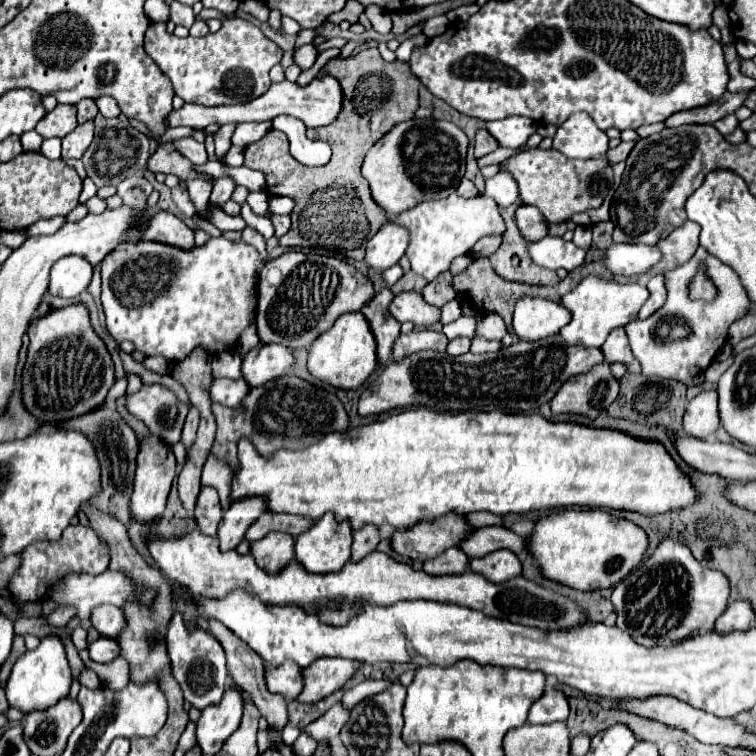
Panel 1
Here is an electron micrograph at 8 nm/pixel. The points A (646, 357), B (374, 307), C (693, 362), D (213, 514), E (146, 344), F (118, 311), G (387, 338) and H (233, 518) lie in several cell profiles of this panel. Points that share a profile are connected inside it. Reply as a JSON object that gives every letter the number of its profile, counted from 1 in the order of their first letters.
{"A":1,"B":2,"C":1,"D":3,"E":4,"F":4,"G":2,"H":5}

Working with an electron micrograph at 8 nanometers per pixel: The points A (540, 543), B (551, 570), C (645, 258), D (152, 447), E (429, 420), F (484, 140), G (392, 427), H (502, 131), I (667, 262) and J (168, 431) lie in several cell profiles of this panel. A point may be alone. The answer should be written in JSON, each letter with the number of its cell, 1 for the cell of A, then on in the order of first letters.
{"A":1,"B":1,"C":2,"D":3,"E":4,"F":5,"G":4,"H":6,"I":7,"J":8}

